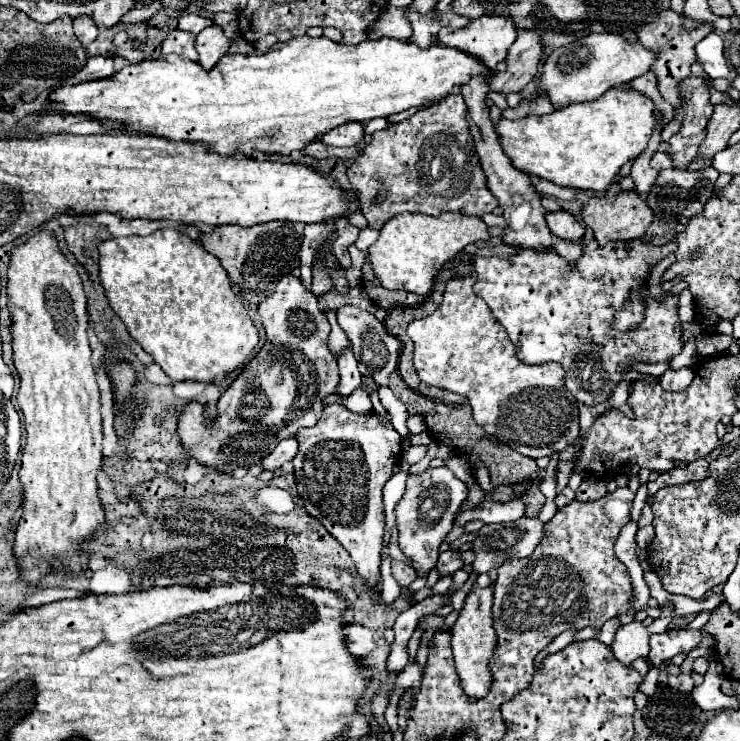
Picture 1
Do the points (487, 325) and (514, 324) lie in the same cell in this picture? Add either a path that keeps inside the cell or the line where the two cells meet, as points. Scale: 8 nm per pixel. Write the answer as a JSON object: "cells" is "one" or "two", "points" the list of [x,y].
{"cells":"two","points":[[475,276],[478,282],[474,285],[474,291],[477,293],[477,296],[485,300],[493,316],[505,328],[514,345]]}

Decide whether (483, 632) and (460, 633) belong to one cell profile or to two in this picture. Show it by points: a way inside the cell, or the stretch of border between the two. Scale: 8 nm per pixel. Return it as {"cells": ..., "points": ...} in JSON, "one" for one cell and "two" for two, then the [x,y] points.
{"cells":"one","points":[[472,633]]}

